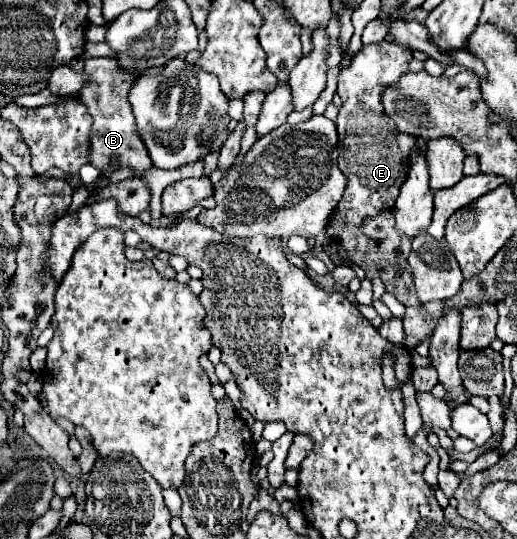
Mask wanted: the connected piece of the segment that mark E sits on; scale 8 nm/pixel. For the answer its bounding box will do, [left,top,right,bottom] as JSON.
[334,41,418,231]

